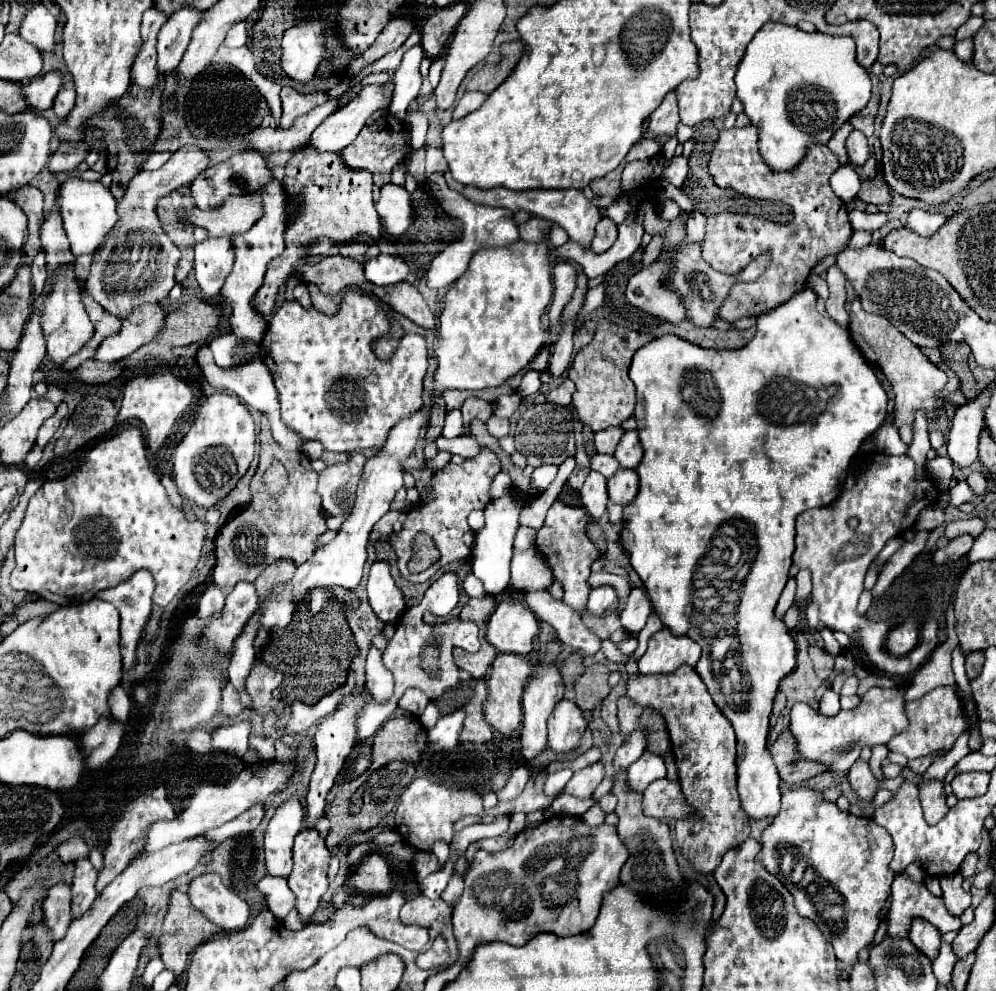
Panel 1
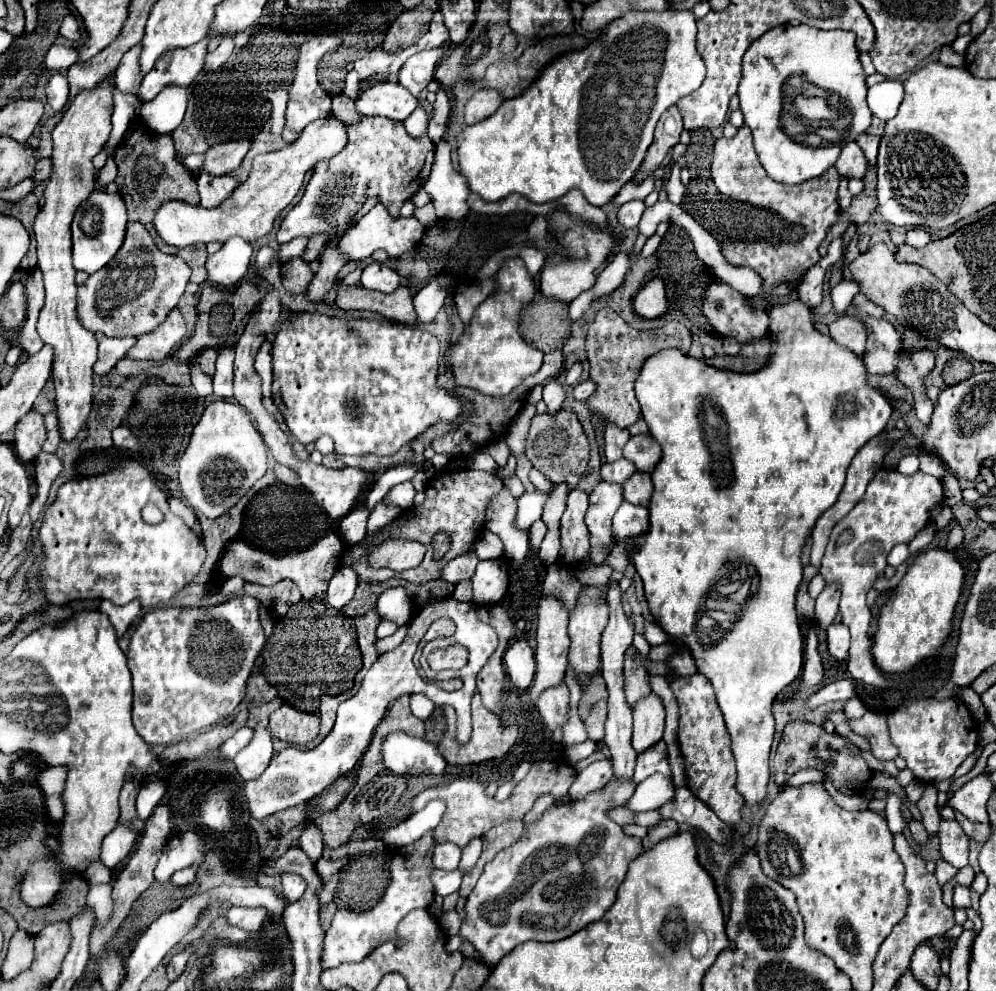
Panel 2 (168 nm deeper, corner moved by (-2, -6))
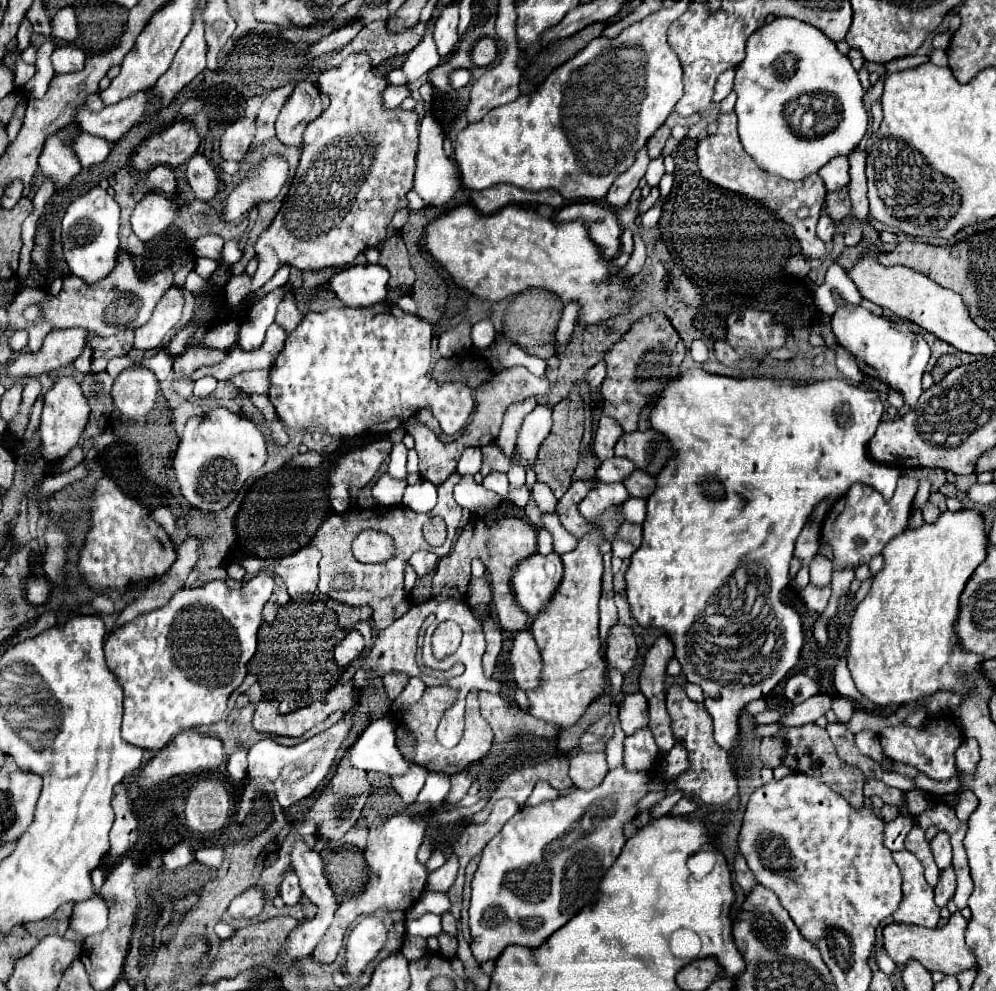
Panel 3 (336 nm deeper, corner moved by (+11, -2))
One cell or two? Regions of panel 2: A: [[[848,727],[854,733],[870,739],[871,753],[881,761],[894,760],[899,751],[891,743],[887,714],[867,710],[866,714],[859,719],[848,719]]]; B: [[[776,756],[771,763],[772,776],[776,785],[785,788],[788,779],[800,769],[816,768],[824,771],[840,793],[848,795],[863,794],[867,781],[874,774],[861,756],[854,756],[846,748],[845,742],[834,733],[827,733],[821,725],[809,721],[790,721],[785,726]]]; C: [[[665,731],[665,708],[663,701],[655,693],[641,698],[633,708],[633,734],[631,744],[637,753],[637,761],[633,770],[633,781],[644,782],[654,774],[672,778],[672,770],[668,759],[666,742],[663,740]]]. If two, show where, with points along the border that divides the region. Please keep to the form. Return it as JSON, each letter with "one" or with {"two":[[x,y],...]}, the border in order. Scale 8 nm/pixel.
{"A":"one","B":"one","C":{"two":[[662,740],[658,740],[645,751],[637,754]]}}

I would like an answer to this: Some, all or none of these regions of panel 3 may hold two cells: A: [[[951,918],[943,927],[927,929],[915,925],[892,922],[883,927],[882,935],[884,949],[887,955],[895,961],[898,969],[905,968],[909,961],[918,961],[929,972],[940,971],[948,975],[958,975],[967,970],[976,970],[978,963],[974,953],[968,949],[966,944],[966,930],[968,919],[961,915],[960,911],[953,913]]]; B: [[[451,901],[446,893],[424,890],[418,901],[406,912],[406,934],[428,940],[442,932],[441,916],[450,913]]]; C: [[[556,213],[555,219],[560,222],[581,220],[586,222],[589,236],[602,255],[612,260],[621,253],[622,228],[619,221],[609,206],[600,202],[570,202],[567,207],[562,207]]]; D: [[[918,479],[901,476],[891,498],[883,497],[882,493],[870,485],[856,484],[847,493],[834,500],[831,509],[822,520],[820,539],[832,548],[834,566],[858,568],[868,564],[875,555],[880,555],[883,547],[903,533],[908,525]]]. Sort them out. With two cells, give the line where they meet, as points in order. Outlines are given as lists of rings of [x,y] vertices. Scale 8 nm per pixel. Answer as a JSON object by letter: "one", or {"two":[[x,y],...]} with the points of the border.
{"A":"one","B":{"two":[[440,916],[427,912],[418,918],[407,919]]},"C":"one","D":"one"}

